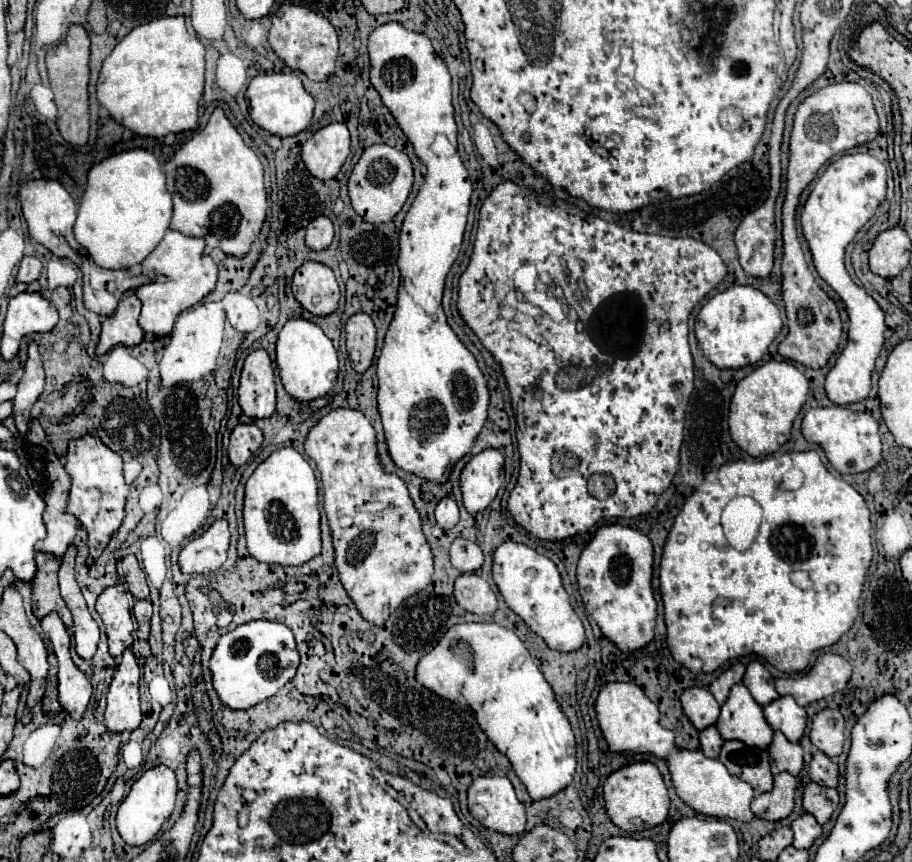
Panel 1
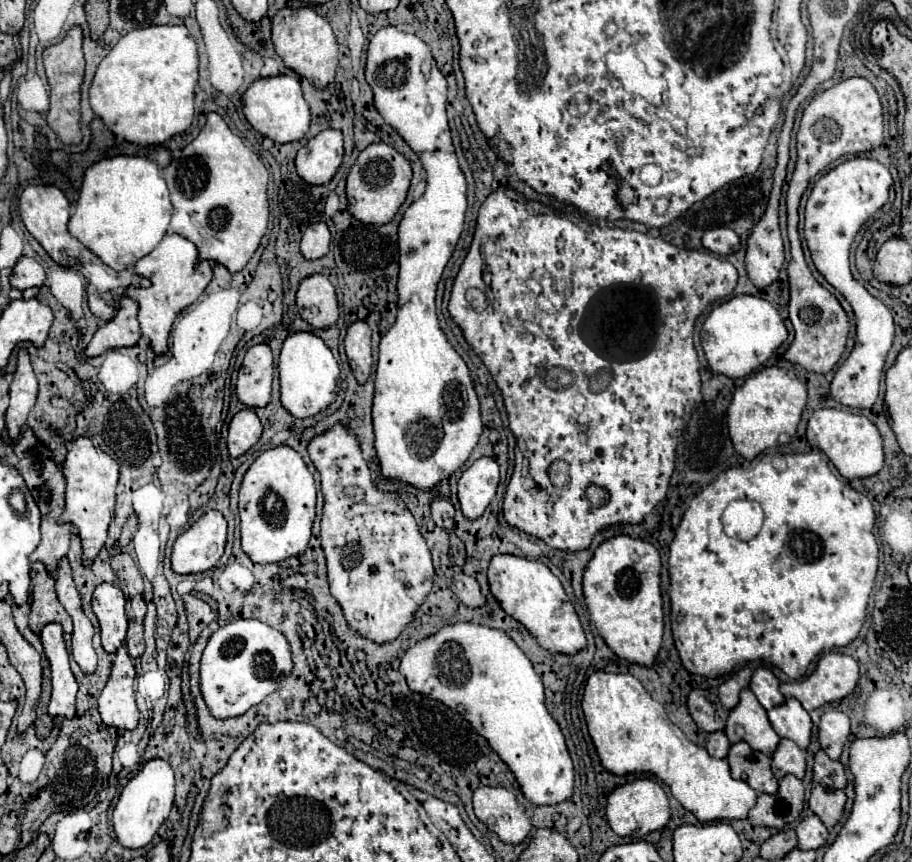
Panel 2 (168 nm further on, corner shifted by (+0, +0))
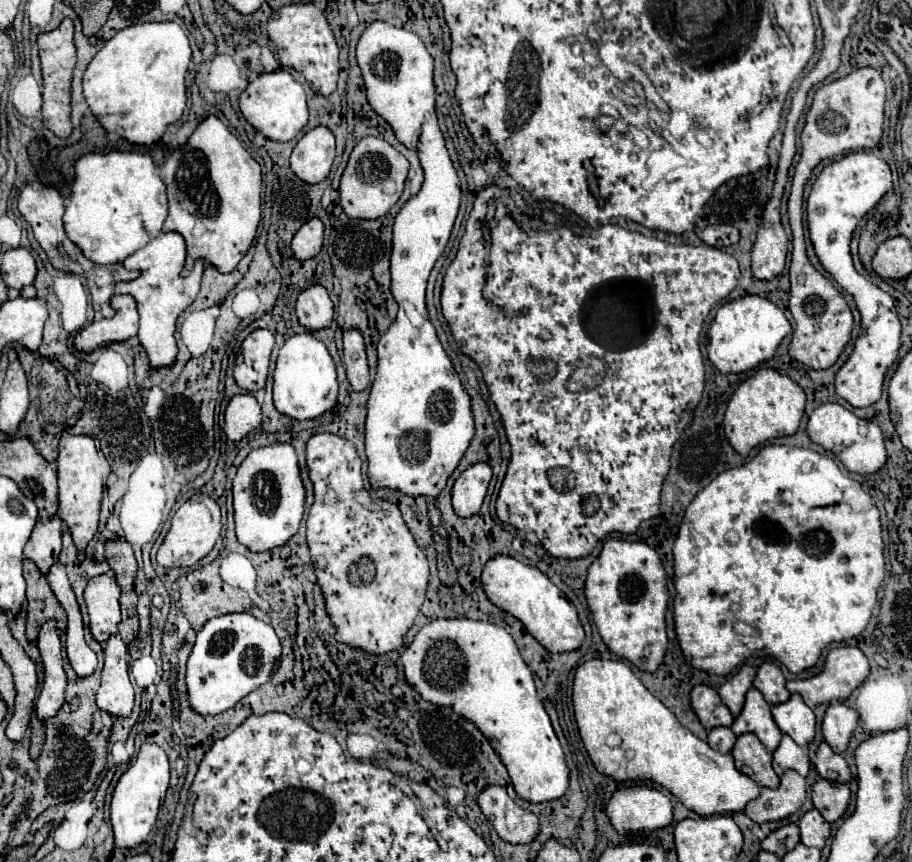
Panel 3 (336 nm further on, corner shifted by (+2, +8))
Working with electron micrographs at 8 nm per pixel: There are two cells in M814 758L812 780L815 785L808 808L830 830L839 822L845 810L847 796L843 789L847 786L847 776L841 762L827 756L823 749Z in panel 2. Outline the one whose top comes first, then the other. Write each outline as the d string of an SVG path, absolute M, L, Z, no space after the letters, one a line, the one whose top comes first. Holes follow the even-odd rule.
M823 749L814 755L813 781L826 788L843 790L847 786L847 776L845 769L838 760L833 760L827 756Z
M815 784L811 792L808 808L829 830L839 822L845 810L847 796L843 791Z

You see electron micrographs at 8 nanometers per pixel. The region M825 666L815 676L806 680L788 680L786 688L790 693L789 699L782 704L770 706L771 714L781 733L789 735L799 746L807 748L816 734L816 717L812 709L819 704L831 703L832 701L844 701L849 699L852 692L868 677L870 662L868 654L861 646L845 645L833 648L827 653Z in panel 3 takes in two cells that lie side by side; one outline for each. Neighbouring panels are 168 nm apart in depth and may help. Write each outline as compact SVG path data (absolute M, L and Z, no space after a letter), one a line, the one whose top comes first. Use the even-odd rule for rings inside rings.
M845 645L833 648L827 653L825 666L815 676L806 678L806 680L788 680L786 688L789 693L796 693L803 697L803 701L810 708L815 708L819 704L831 703L832 701L844 701L849 699L852 692L868 677L870 673L870 662L868 654L861 646Z
M790 693L786 702L770 706L770 710L781 733L791 736L795 743L807 748L816 734L816 717L812 708L803 701L803 697Z

